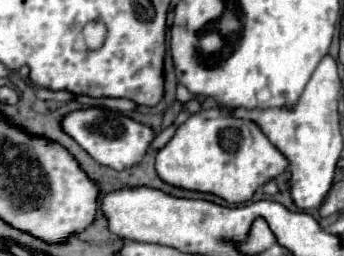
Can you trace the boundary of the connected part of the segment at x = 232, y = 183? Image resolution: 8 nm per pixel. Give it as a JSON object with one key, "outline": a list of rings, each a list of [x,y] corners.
{"outline":[[[220,107],[190,115],[188,121],[184,121],[178,127],[170,143],[162,147],[156,155],[156,171],[164,183],[180,187],[180,189],[188,189],[188,191],[212,193],[232,205],[250,201],[256,189],[260,189],[270,179],[282,175],[286,167],[288,167],[288,159],[268,141],[268,137],[260,131],[260,127],[256,127],[256,123],[248,119],[236,119],[230,113],[220,113]]]}

